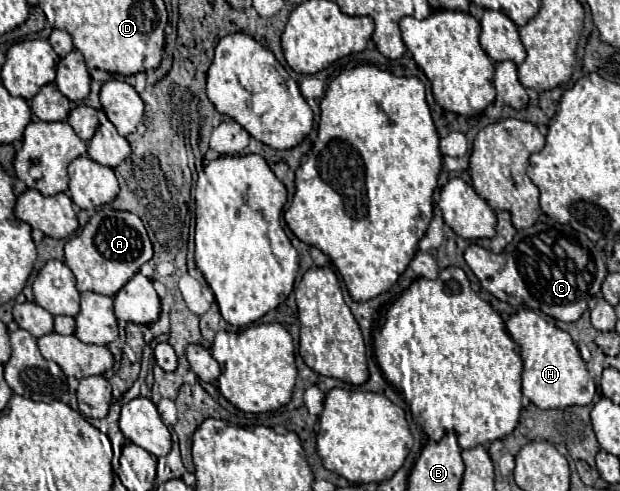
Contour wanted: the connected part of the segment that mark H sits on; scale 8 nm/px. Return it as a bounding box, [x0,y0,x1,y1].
[507,310,595,408]

